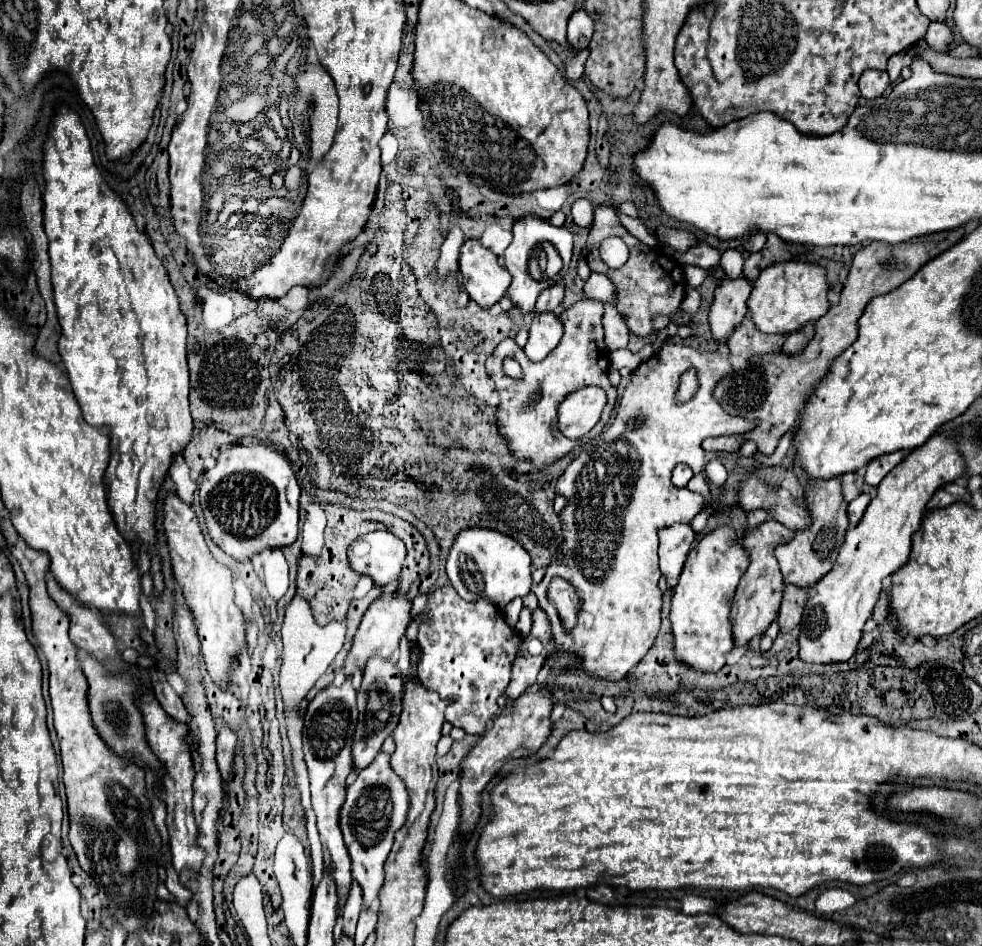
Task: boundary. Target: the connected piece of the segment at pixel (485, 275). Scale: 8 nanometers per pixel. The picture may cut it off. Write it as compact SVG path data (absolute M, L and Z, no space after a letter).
M476 239L460 247L460 279L464 291L480 307L498 303L510 287L508 271L500 265L498 257Z

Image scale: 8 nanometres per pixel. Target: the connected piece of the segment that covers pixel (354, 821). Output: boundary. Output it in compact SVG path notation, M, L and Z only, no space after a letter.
M380 751L376 759L362 771L358 771L352 785L346 789L346 801L340 809L340 829L344 843L352 857L352 879L360 883L364 891L364 909L372 907L378 899L384 883L384 863L394 843L396 831L406 823L410 809L410 795L404 781L390 767L390 755Z

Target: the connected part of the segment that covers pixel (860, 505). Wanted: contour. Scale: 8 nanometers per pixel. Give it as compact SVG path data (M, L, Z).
M862 493L862 495L858 495L854 501L850 501L850 505L848 505L850 525L856 525L856 523L860 521L860 517L862 517L864 509L868 507L868 503L870 503L870 495L866 495L866 493Z

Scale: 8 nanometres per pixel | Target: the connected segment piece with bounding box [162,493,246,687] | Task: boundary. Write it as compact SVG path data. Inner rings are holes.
M176 493L166 495L164 505L164 537L168 543L170 559L174 577L182 589L182 595L198 623L198 637L202 643L204 663L206 671L210 673L212 681L220 687L226 687L230 661L238 655L240 647L244 645L244 615L234 605L234 589L232 589L232 573L230 569L216 563L216 559L210 555L208 545L204 543L204 535L198 527L196 513L190 509L188 503L184 503Z

